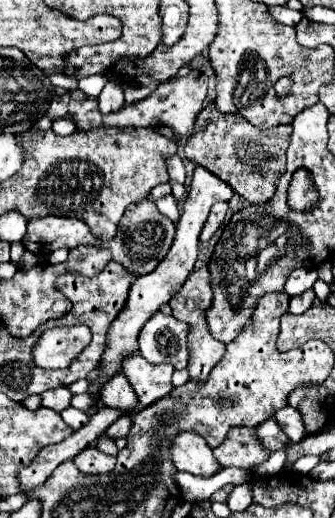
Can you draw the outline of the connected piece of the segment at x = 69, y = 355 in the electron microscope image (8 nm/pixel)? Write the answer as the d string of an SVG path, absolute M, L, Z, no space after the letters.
M85 325L45 329L31 351L31 359L37 367L67 367L90 341L90 329Z

